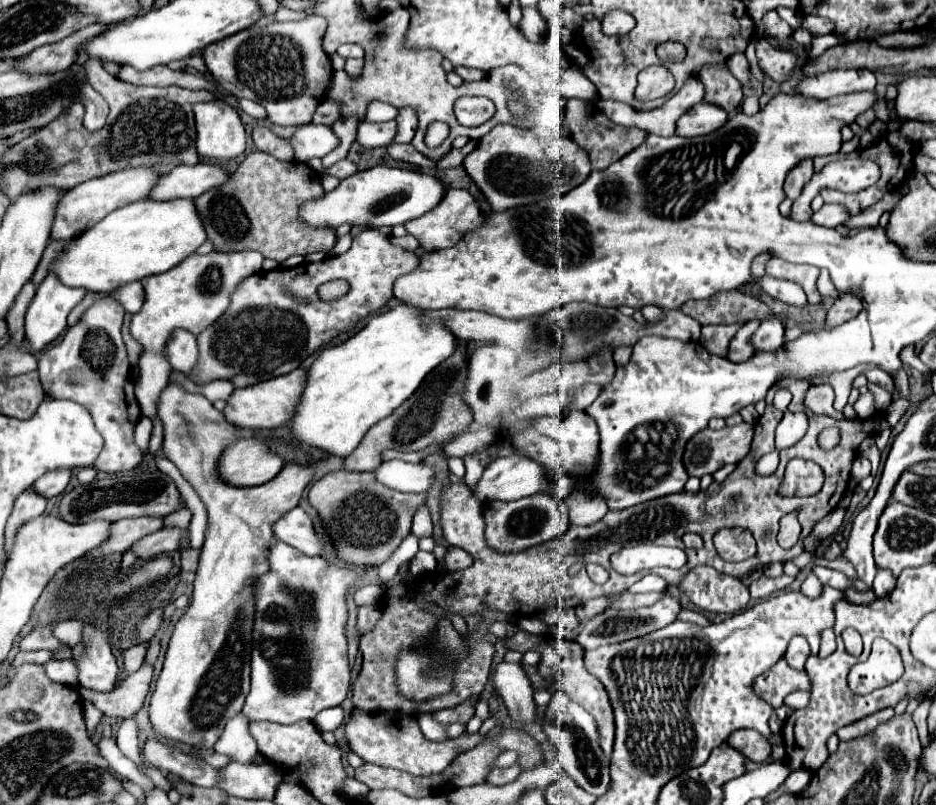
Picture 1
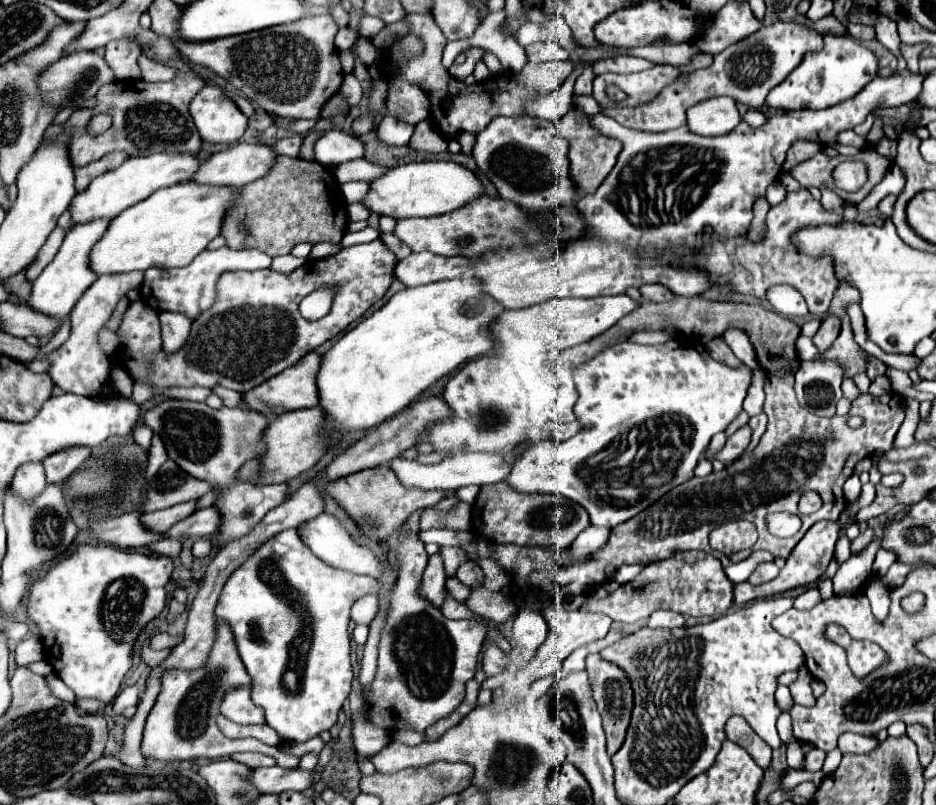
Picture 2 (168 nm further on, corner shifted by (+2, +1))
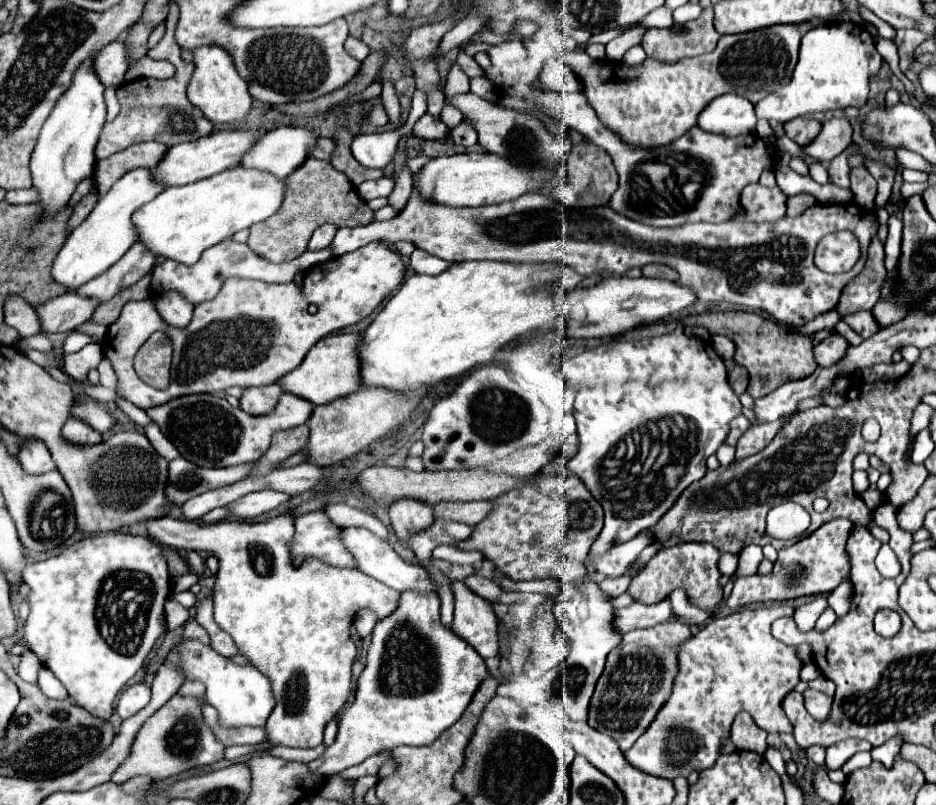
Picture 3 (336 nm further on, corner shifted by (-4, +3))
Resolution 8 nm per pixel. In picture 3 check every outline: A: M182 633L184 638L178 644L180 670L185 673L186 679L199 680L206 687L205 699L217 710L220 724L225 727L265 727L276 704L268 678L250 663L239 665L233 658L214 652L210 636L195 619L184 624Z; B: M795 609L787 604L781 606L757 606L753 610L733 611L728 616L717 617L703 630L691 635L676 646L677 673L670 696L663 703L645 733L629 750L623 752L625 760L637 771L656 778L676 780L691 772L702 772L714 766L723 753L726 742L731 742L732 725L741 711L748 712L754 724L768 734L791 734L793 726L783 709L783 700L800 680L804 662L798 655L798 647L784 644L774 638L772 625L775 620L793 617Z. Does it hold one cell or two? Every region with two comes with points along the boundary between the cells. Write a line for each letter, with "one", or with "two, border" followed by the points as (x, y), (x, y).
A: two, border (183, 638), (198, 639), (209, 645)
B: one

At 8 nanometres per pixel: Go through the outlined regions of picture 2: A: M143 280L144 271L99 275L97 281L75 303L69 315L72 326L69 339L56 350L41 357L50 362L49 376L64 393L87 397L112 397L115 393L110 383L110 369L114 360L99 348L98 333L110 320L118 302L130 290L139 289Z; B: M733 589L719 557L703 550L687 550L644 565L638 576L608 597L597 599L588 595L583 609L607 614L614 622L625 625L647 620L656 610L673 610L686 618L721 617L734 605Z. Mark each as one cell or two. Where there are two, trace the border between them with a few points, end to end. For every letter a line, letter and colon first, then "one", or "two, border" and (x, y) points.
A: one
B: one

